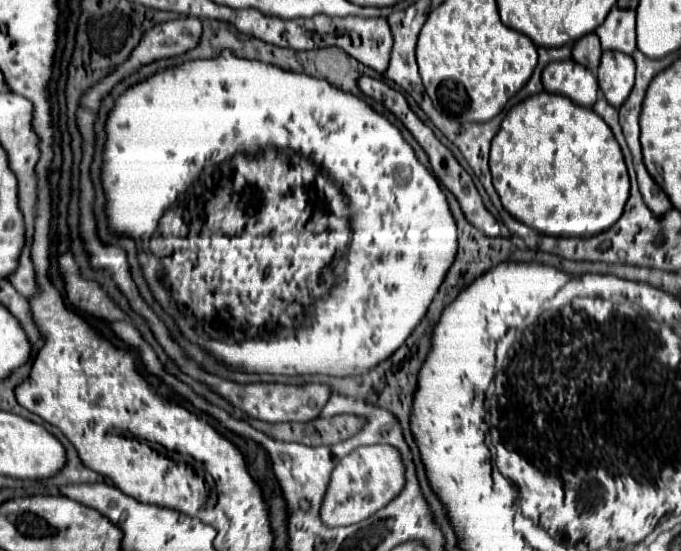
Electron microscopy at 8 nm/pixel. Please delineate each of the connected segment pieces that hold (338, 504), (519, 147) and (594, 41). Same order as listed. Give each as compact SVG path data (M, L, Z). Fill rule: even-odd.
M386 444L356 448L334 468L332 478L328 482L328 490L324 494L324 502L320 506L320 520L332 528L352 526L376 514L376 510L380 510L394 496L398 496L402 488L404 464L400 462L400 454L396 448Z
M550 92L534 94L510 108L492 140L490 172L502 206L512 218L560 238L590 238L592 234L600 234L618 222L630 192L622 150L608 124L592 108L578 106L570 98Z
M594 32L582 36L580 40L574 42L572 58L576 62L580 62L584 68L592 70L592 74L596 74L596 70L598 70L600 56L602 56L602 48L600 48L600 40L598 40L598 36Z

